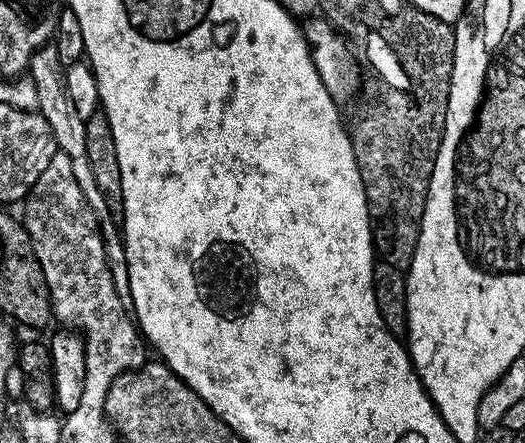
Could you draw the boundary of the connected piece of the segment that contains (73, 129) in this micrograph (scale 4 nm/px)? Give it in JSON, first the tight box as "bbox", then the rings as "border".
{"bbox":[29,43,107,219],"border":[[[48,43],[42,45],[31,60],[29,70],[29,80],[37,91],[37,99],[34,104],[37,111],[49,123],[49,131],[53,131],[53,139],[58,152],[69,155],[69,164],[73,167],[73,176],[77,178],[77,183],[81,186],[81,195],[89,203],[89,207],[95,212],[95,216],[103,219],[107,217],[105,196],[97,187],[97,182],[93,177],[93,170],[89,165],[89,158],[85,149],[85,120],[81,117],[73,105],[73,99],[70,98],[69,87],[67,86],[67,69],[61,63],[57,55],[54,44]]]}

